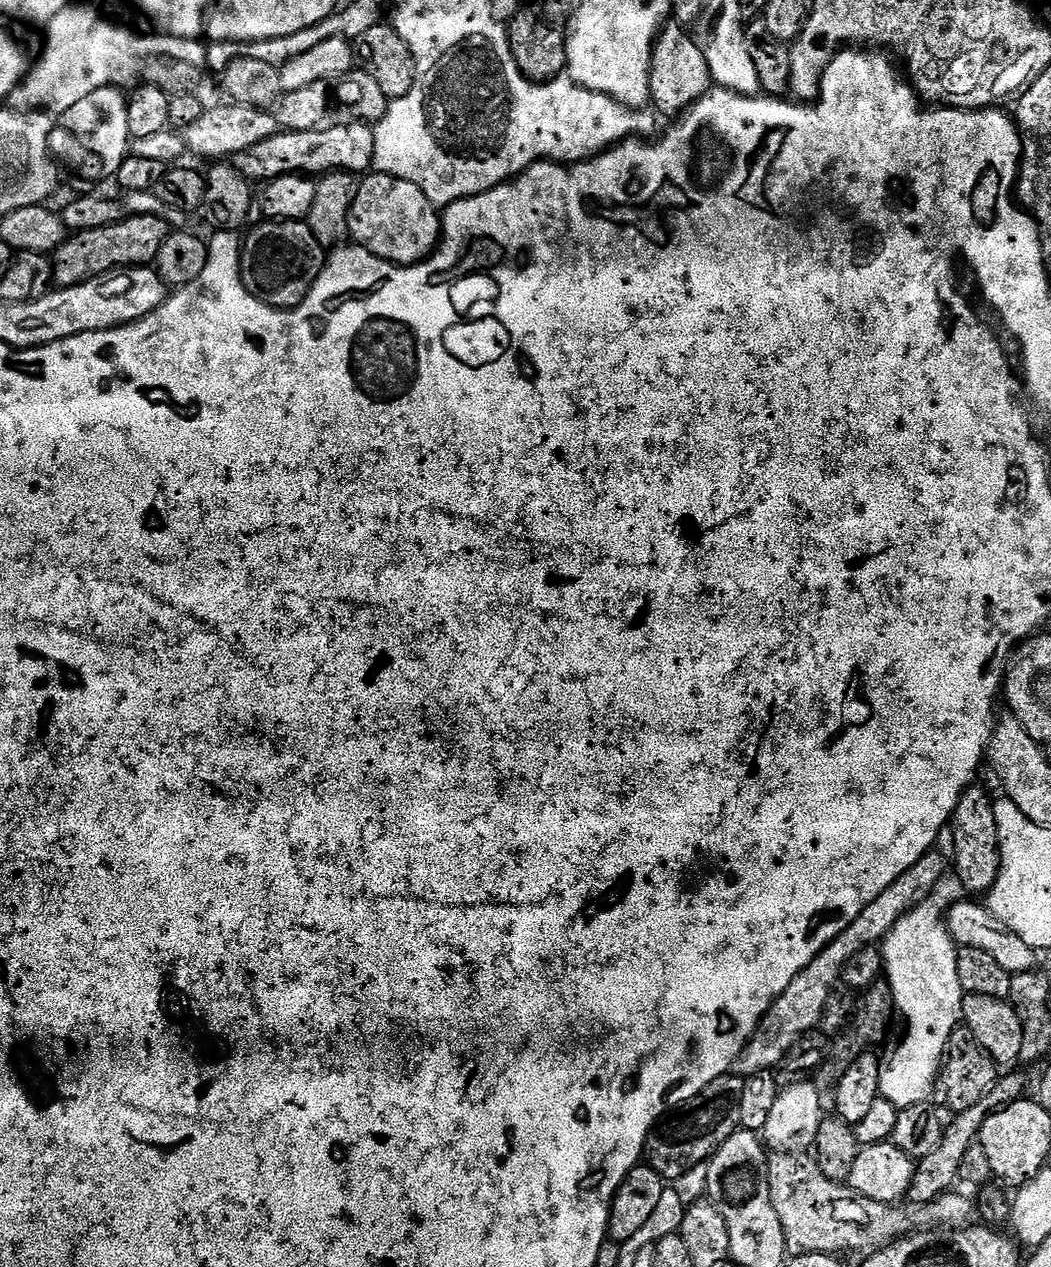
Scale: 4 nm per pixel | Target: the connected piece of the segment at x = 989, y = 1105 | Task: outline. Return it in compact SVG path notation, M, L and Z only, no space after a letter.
M1012 1072L1001 1075L996 1081L994 1090L990 1090L990 1094L986 1094L986 1098L982 1098L982 1102L978 1102L978 1106L970 1106L970 1110L962 1110L955 1113L945 1123L944 1133L942 1134L942 1142L938 1146L938 1150L926 1154L926 1158L922 1158L916 1164L916 1173L906 1197L909 1204L929 1204L944 1195L945 1192L953 1191L954 1185L960 1180L960 1171L962 1170L962 1160L966 1158L966 1152L970 1150L970 1146L977 1143L982 1126L986 1122L986 1118L992 1113L997 1112L999 1108L1003 1108L1005 1104L1012 1104L1015 1100L1025 1099L1028 1088L1028 1080L1020 1072Z

